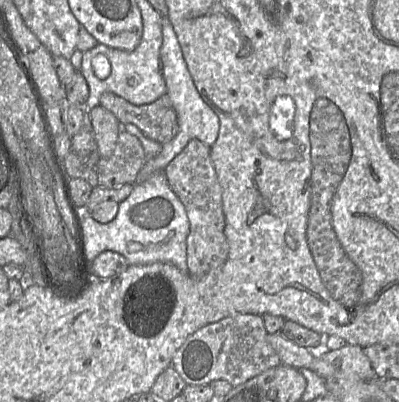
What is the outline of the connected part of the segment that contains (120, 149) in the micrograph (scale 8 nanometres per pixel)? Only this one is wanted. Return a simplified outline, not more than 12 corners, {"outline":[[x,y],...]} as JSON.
{"outline":[[119,123],[110,157],[98,161],[98,185],[135,184],[147,161],[139,139]]}

